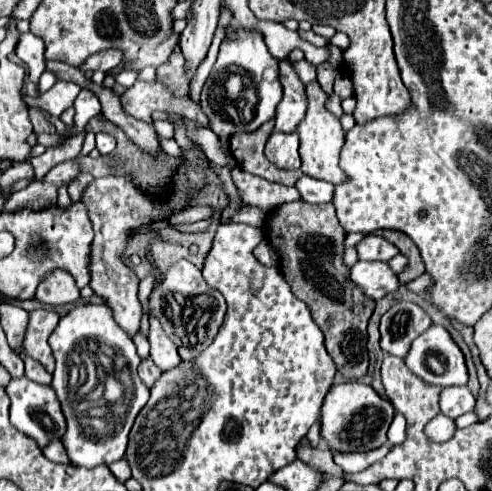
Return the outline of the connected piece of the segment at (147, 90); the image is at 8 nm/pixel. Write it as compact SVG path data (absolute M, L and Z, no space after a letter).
M155 78L153 82L137 80L121 96L121 102L129 116L139 118L147 124L151 124L151 114L155 110L165 110L165 112L173 112L173 114L191 118L191 120L199 122L201 126L209 126L209 118L203 114L201 106L189 98L189 94L185 98L171 94L171 90L159 78Z

